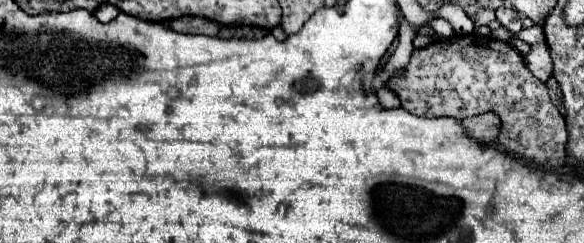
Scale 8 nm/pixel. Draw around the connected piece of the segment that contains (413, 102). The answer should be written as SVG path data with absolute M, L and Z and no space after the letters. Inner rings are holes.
M472 33L434 41L424 49L414 49L410 63L402 69L402 73L394 75L388 81L388 87L398 95L402 107L418 117L452 117L452 119L460 121L464 117L479 115L484 111L496 111L502 121L498 143L504 145L504 151L516 155L520 159L526 159L530 163L544 165L544 167L548 167L548 165L560 167L566 159L564 145L566 145L568 135L566 135L564 117L552 105L546 83L542 83L538 77L532 75L532 71L526 67L524 57L520 53L516 53L516 49L506 41L498 41L494 37L472 35ZM526 127L532 127L536 135L532 135L532 139L528 137L528 145L522 145L518 141L520 141L522 129L526 129Z

